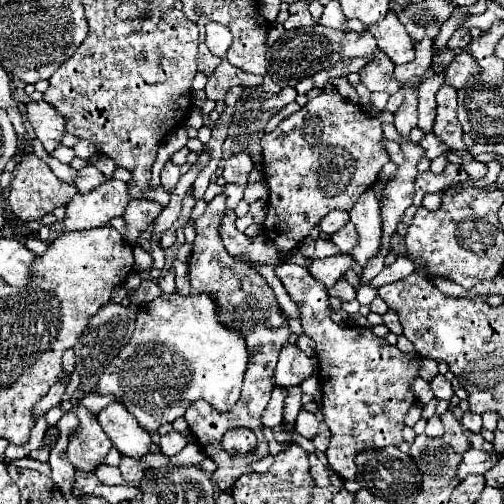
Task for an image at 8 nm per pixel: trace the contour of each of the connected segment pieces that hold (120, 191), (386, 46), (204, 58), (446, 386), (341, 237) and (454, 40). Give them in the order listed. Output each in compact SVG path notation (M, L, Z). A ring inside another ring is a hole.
M108 179L90 193L76 193L66 205L66 231L84 231L108 225L110 219L122 217L130 201L124 181Z
M392 9L388 11L388 15L382 21L372 23L368 27L368 31L374 35L378 49L384 51L392 59L394 65L414 61L412 39L408 35L408 31L404 29L402 21L398 19L398 15Z
M200 37L200 63L198 63L198 71L202 71L206 77L210 77L220 63L222 63L222 59L216 57L216 55L212 55L208 51L208 47L204 45L204 39Z
M438 375L434 377L434 381L430 383L436 399L444 399L444 401L450 401L450 397L454 395L454 389L452 389L452 383L444 377L444 375Z
M346 223L346 227L342 227L340 231L336 231L332 235L332 243L336 243L340 247L340 251L352 251L354 245L358 243L358 235L354 231L354 225L352 223Z
M460 27L460 29L456 29L454 31L454 35L450 37L450 41L448 41L448 49L462 49L462 47L466 47L468 43L470 43L470 31L466 29L466 27Z

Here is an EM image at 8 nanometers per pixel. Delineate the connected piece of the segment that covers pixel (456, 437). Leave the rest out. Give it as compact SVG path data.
M448 409L446 413L442 413L442 423L446 427L446 433L444 433L444 441L448 445L452 445L456 449L456 453L466 453L468 449L484 449L484 451L494 451L492 443L488 443L480 433L472 433L472 431L466 431L466 429L458 429L458 425L462 425L454 413Z

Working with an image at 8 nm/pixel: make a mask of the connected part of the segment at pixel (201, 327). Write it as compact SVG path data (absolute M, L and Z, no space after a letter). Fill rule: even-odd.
M162 295L156 301L142 305L136 315L136 327L130 343L118 353L118 357L100 375L98 393L114 393L116 401L124 403L126 409L138 419L146 431L156 431L164 423L172 423L182 417L190 403L204 399L218 411L228 411L240 397L244 371L248 367L248 349L242 335L222 325L216 315L216 303L210 295Z

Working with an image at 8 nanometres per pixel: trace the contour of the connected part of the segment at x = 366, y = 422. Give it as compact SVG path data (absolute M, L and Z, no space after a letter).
M282 263L276 267L276 277L282 281L290 299L298 305L304 333L316 341L322 411L324 421L332 431L332 441L326 451L328 463L340 477L356 479L354 457L360 451L402 443L404 415L416 403L412 383L418 379L422 357L416 351L402 353L366 327L336 325L330 319L326 287L310 277L306 267Z

